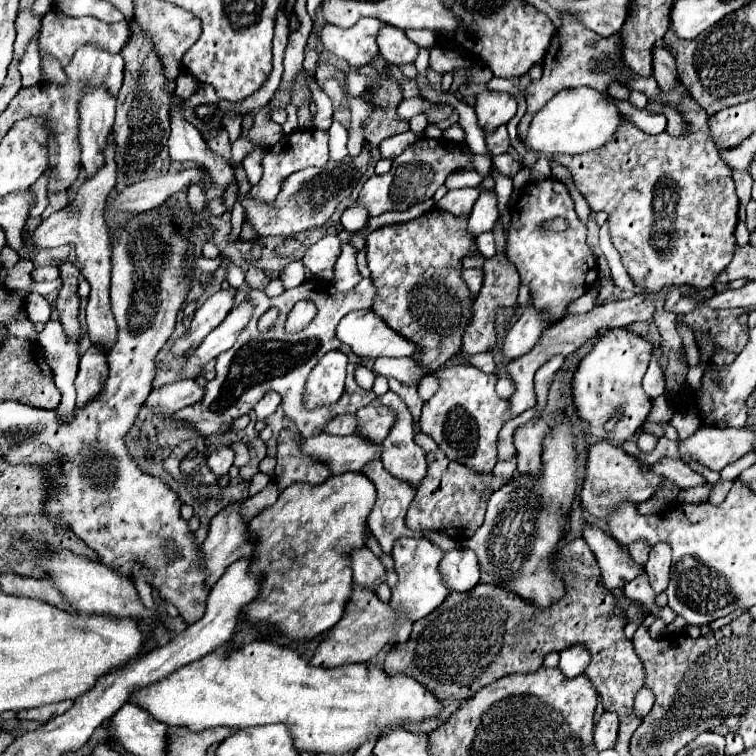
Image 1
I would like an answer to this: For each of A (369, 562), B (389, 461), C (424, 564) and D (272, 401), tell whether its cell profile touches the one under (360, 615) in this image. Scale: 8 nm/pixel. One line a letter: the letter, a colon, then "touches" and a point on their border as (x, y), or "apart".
A: touches (362, 589)
B: apart
C: touches (400, 612)
D: apart

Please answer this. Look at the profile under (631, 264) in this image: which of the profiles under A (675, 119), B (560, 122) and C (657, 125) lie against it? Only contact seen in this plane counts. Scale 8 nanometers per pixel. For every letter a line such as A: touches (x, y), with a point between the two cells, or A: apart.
A: touches (685, 120)
B: touches (591, 150)
C: touches (640, 128)

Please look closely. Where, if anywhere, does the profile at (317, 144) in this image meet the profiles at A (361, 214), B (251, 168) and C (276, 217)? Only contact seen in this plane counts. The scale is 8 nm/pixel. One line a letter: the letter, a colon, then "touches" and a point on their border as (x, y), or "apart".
A: apart
B: touches (262, 168)
C: touches (283, 183)

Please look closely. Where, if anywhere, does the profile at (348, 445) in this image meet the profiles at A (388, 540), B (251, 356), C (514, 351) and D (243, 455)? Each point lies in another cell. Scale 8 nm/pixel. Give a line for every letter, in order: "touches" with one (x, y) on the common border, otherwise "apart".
A: touches (370, 462)
B: touches (312, 435)
C: apart
D: apart

